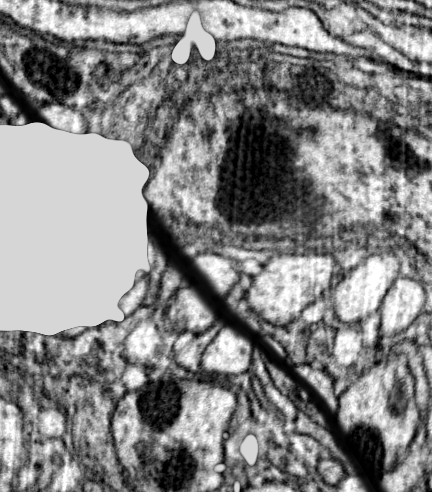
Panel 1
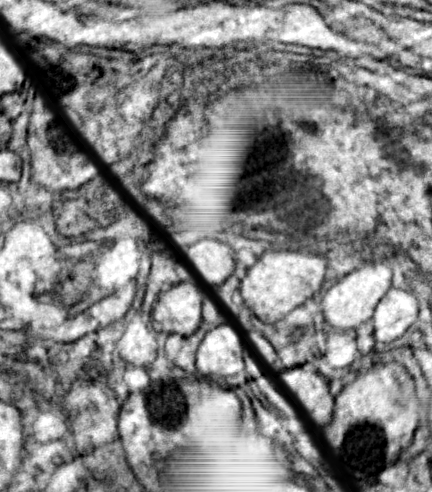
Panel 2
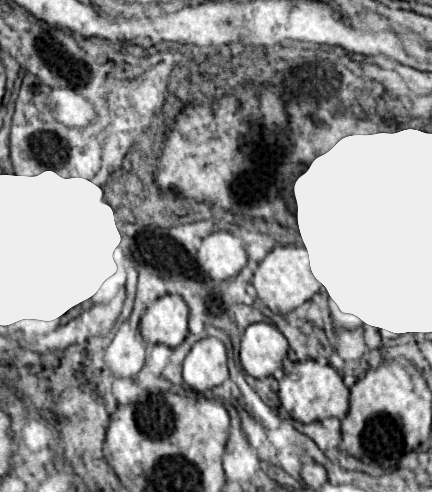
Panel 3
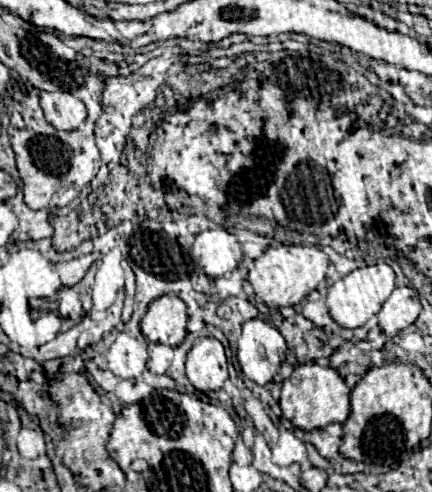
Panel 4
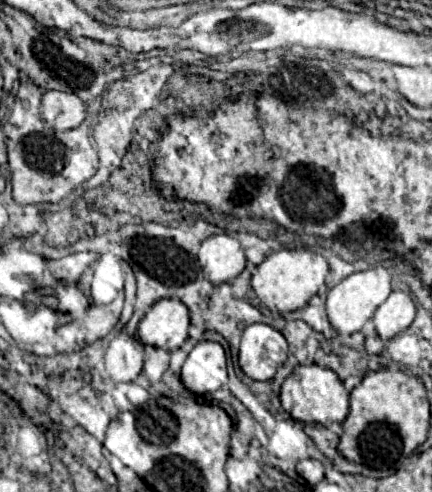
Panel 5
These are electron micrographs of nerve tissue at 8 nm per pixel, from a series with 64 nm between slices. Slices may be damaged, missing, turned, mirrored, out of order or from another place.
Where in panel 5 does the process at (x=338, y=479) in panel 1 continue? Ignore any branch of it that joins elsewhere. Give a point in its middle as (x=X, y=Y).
(x=312, y=470)

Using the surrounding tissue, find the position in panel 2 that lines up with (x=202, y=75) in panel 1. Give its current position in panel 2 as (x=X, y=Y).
(x=199, y=77)

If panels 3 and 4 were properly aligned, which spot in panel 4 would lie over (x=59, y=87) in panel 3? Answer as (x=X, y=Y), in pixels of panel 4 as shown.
(x=53, y=88)

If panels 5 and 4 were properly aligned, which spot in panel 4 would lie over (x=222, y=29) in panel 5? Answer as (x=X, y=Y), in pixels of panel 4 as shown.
(x=223, y=16)

